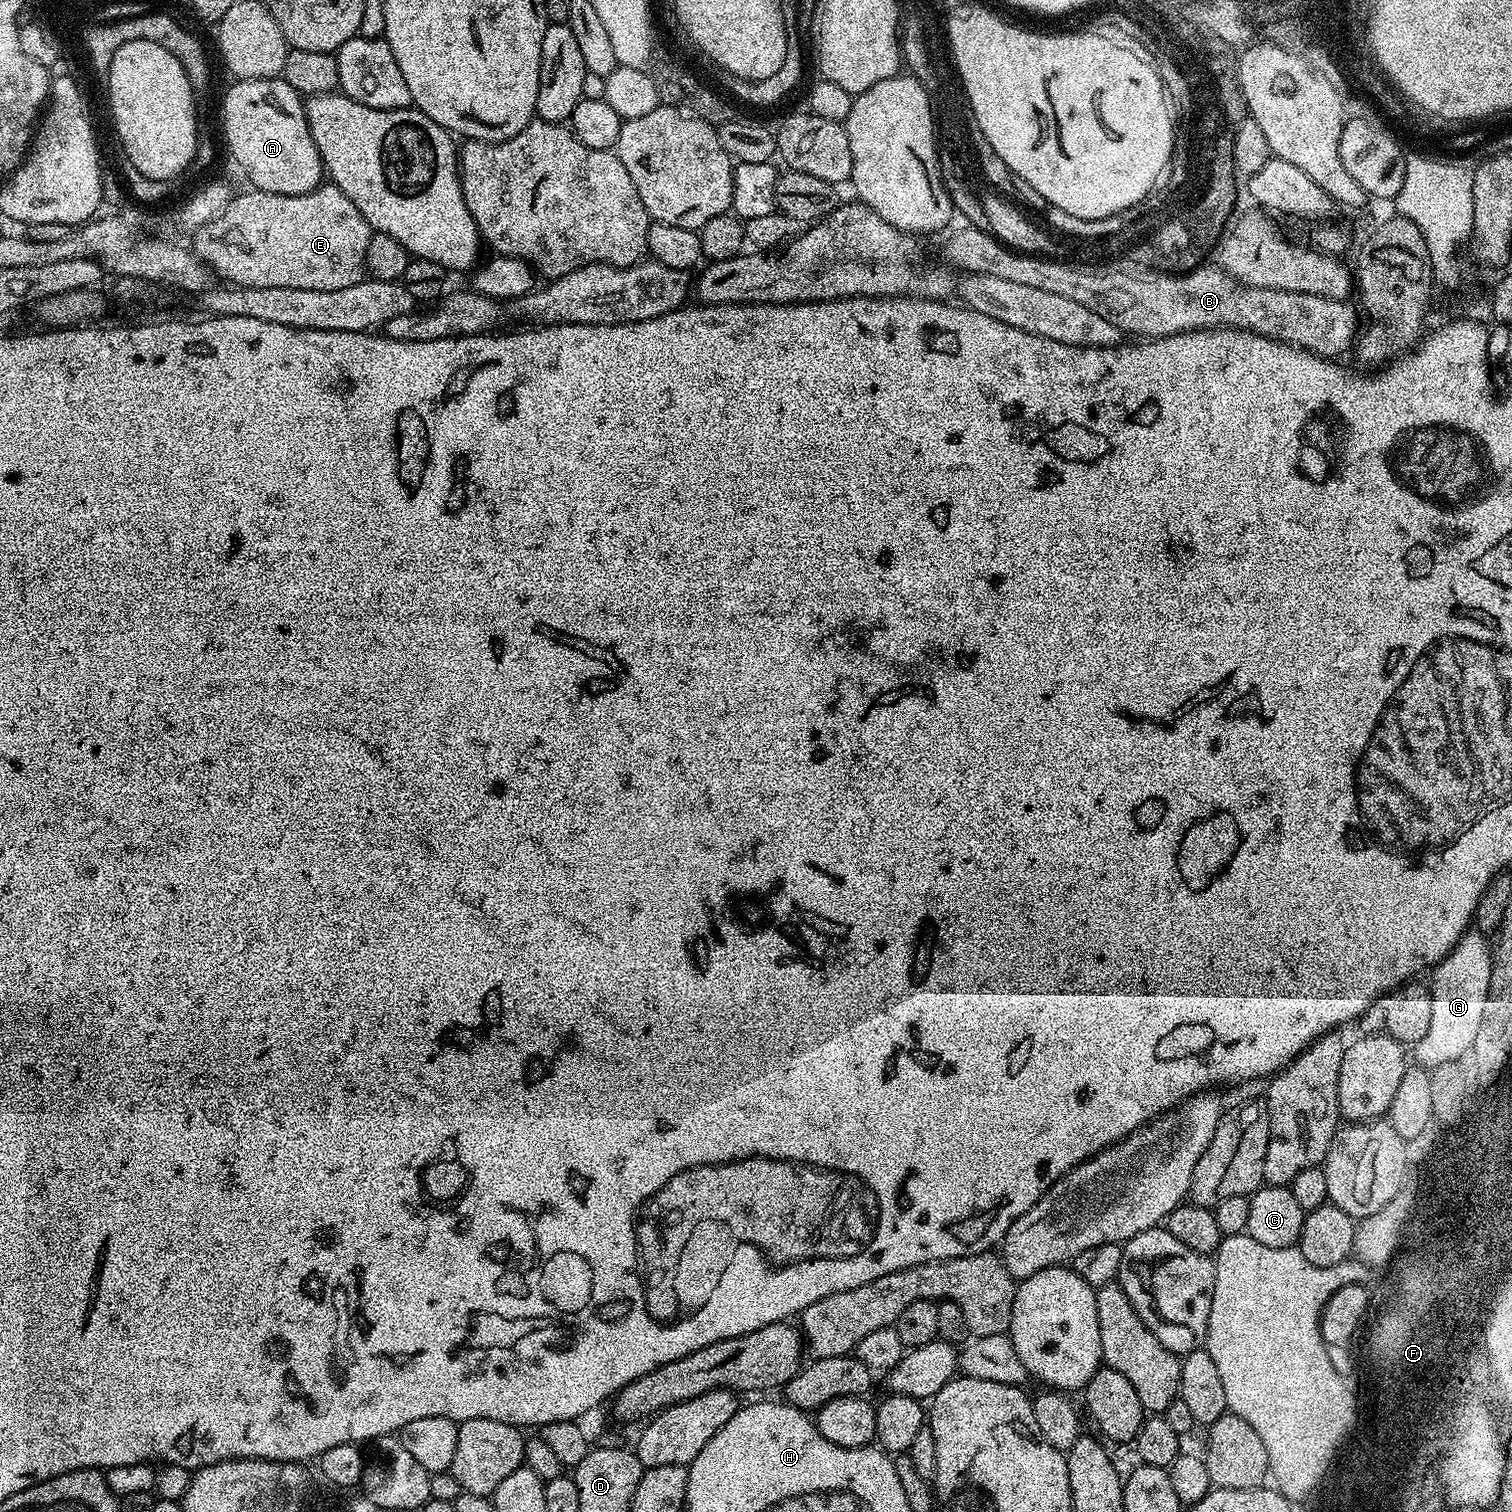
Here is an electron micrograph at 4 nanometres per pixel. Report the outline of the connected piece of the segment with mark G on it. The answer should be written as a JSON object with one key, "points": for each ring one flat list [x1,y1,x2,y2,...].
{"points":[[1479,931,1466,932,1448,955,1433,967,1432,982,1428,984,1431,994,1429,1029,1426,1037,1412,1048,1417,1067,1425,1070,1436,1068,1452,1056,1468,1052,1477,1040,1493,962,1490,944,1485,940]]}

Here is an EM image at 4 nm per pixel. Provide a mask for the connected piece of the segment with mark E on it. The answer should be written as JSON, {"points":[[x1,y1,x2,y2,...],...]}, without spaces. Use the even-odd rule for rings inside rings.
{"points":[[324,182,314,191,306,194,274,194,273,192,259,190,247,191,242,193,241,196,240,193,233,195,232,200,226,206,226,210,222,210,222,214,218,214,218,218,214,218,206,226,195,229,193,236,196,237,193,238,192,244,190,243,191,251,195,252,202,262,210,265,221,281,238,288,298,286,298,290,346,290,346,286,354,286,359,280,365,279,366,246,370,246,370,238,373,234,372,227,366,222,366,218,362,218,362,214,358,214,358,206,354,206,354,202,350,202,350,198,346,198,346,194,342,194,342,190,338,185]]}

